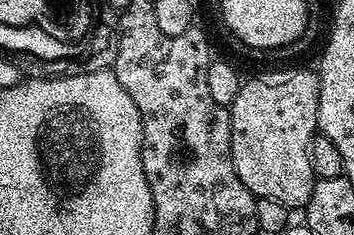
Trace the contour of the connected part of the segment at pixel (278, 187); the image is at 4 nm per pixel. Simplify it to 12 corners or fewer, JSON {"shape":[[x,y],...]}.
{"shape":[[319,75],[240,85],[233,168],[256,198],[306,207]]}

